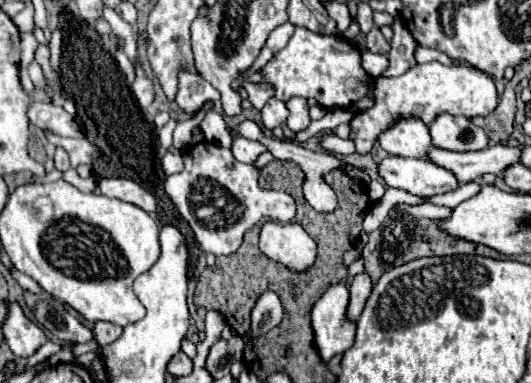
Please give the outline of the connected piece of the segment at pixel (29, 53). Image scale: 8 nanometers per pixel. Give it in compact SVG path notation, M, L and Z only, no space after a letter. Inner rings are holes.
M24 33L24 35L20 35L20 39L22 39L20 41L20 47L22 47L22 65L28 67L30 61L34 59L34 51L36 51L38 41L34 39L32 33Z

